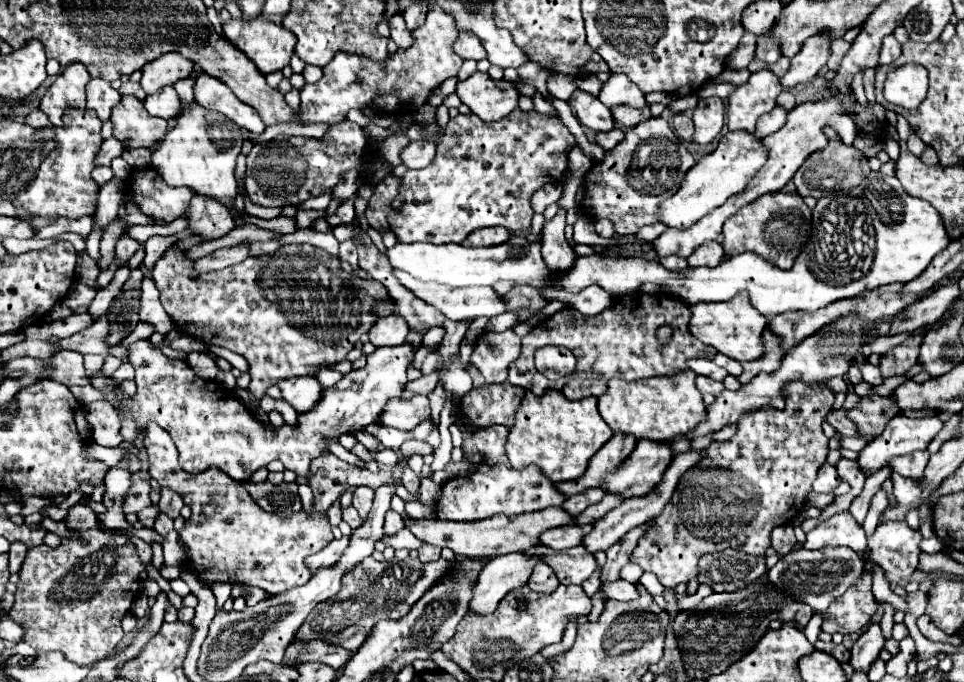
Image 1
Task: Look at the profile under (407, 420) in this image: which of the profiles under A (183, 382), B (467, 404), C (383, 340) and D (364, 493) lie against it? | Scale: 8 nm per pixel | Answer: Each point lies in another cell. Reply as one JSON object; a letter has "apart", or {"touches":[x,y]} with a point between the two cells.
{"A":{"touches":[385,405]},"B":"apart","C":"apart","D":"apart"}

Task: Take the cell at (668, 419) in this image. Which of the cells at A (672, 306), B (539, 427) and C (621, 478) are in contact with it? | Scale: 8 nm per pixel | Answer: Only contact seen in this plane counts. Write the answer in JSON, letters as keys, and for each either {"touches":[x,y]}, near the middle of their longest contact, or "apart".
{"A":{"touches":[647,377]},"B":{"touches":[603,418]},"C":{"touches":[653,440]}}

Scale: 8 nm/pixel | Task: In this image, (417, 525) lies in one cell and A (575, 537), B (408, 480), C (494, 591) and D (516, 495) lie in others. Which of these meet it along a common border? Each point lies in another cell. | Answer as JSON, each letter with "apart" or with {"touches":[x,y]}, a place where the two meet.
{"A":{"touches":[552,528]},"B":"apart","C":{"touches":[507,553]},"D":{"touches":[497,514]}}

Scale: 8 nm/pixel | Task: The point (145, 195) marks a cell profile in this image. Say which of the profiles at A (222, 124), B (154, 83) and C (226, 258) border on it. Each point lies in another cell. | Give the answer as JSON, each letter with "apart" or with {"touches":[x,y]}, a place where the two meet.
{"A":{"touches":[171,185]},"B":"apart","C":"apart"}

